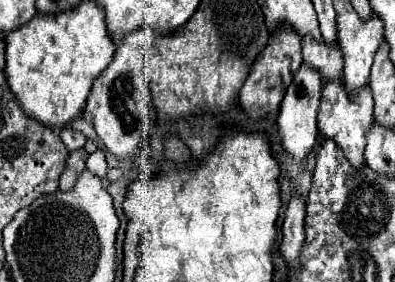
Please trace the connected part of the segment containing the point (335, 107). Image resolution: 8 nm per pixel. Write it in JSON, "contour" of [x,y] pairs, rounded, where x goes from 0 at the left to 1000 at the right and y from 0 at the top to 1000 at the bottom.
{"contour":[[[830,294],[815,316],[810,344],[810,394],[805,394],[805,465],[815,493],[841,493],[876,550],[886,585],[906,606],[922,578],[922,528],[927,528],[927,479],[937,450],[947,443],[942,408],[942,330],[932,309],[906,323],[906,344],[896,358],[881,351],[881,330],[871,323],[871,294]]]}

